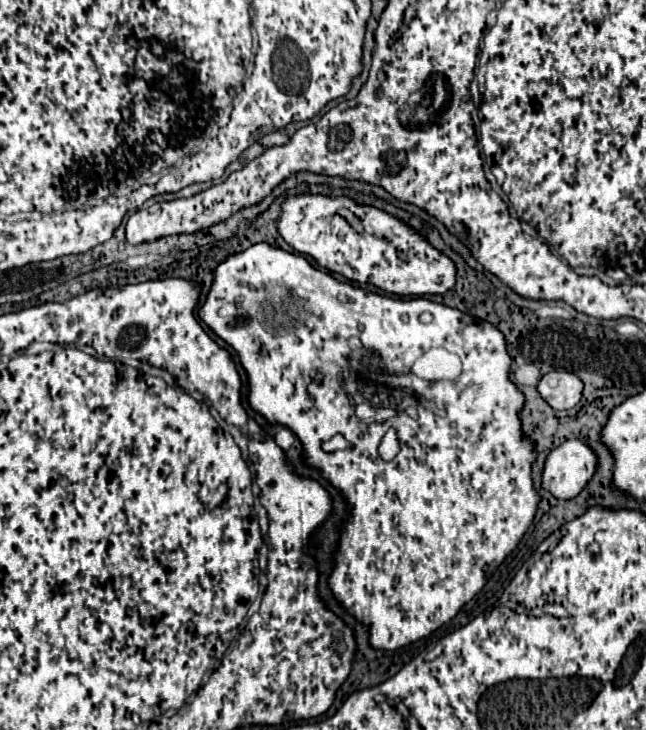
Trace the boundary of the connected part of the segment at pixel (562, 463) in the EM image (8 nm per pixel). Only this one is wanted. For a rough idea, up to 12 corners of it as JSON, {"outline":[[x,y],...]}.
{"outline":[[566,440],[546,456],[542,488],[578,496],[594,476],[596,454]]}

